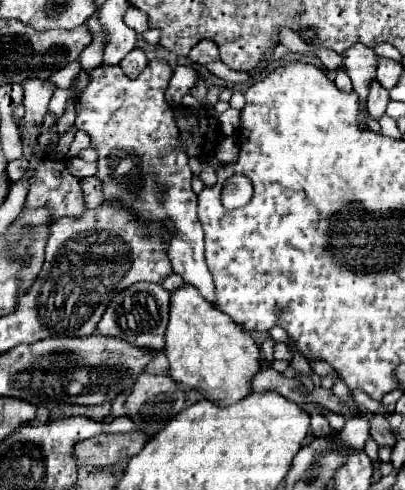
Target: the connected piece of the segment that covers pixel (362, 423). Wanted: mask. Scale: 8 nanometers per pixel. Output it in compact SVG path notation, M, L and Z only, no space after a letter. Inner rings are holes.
M369 416L349 418L345 428L339 432L339 440L343 440L347 448L355 448L355 450L363 450L367 438L369 438Z

